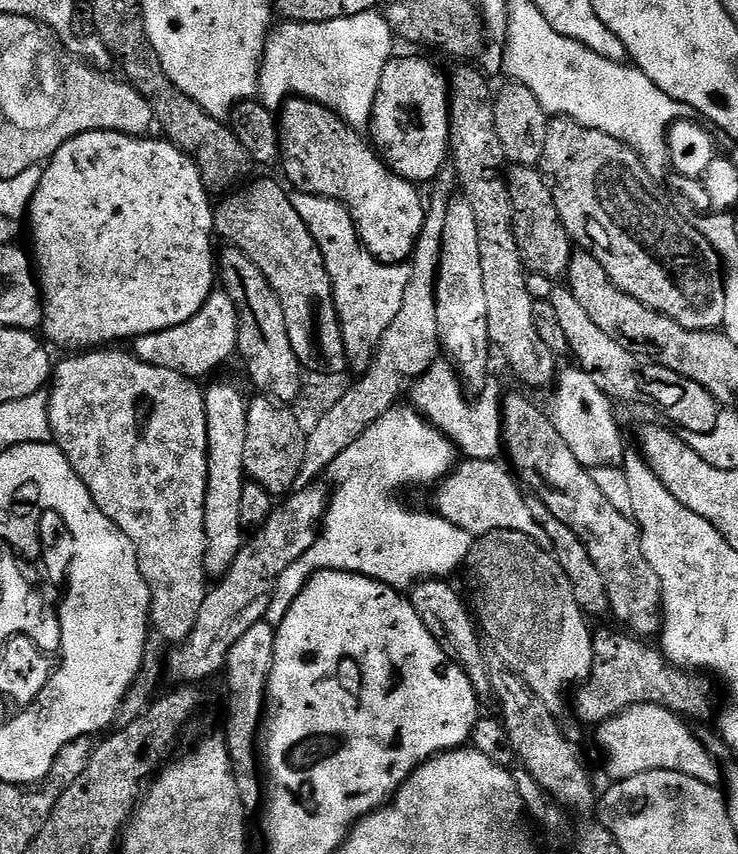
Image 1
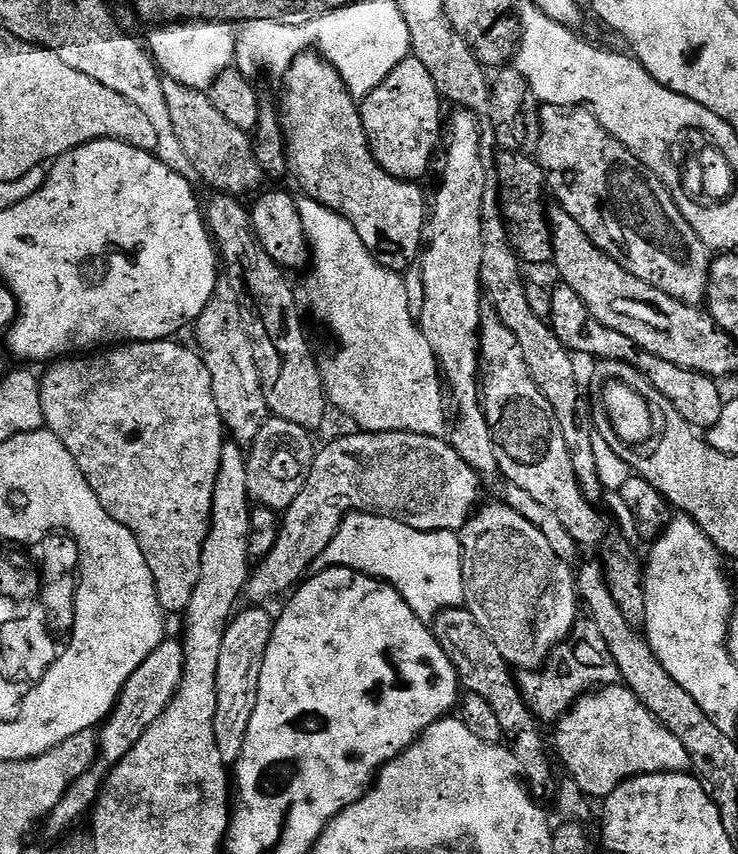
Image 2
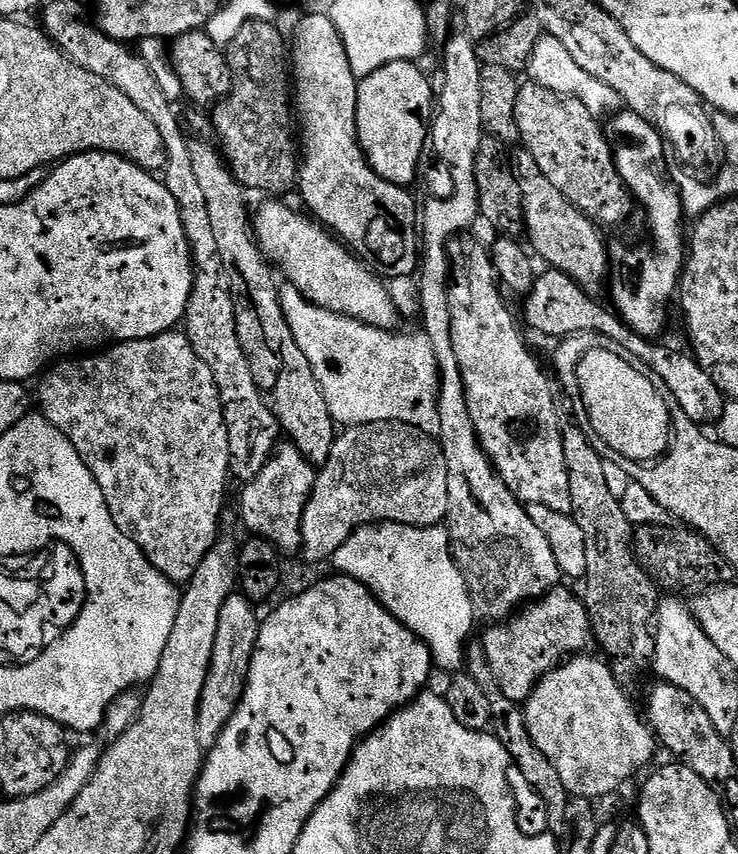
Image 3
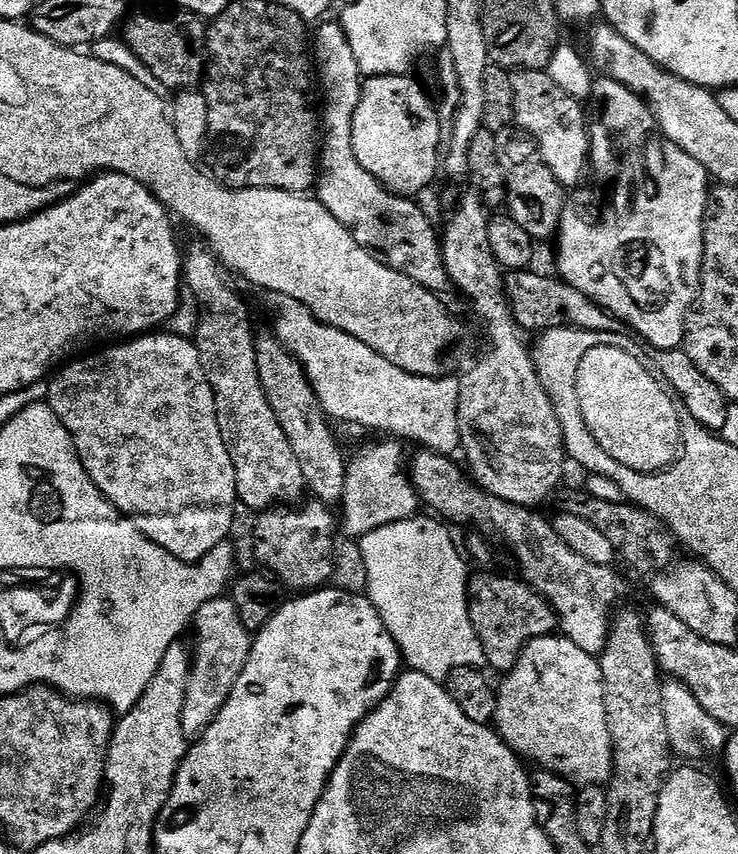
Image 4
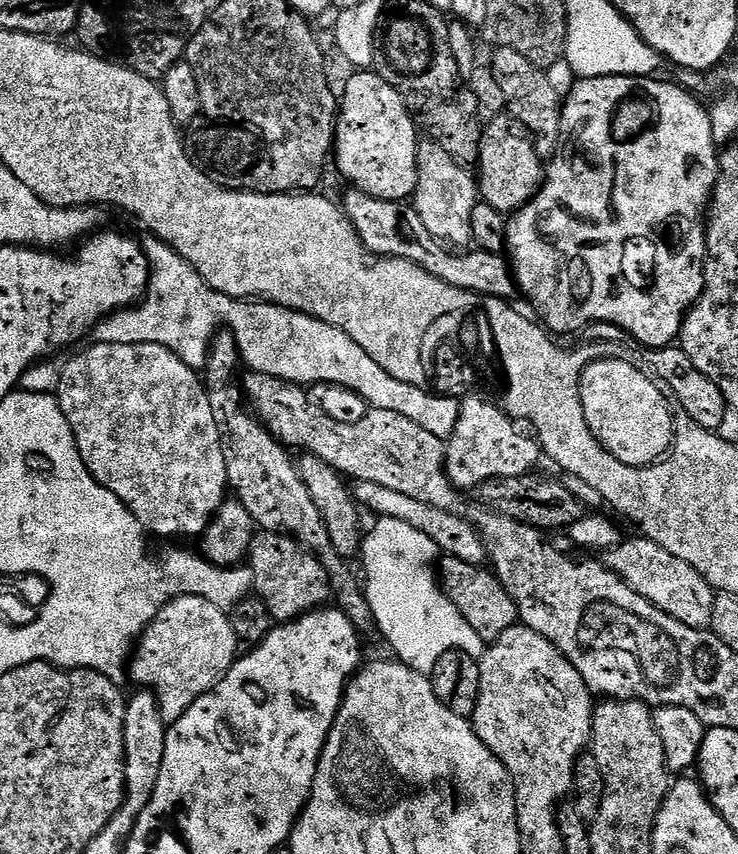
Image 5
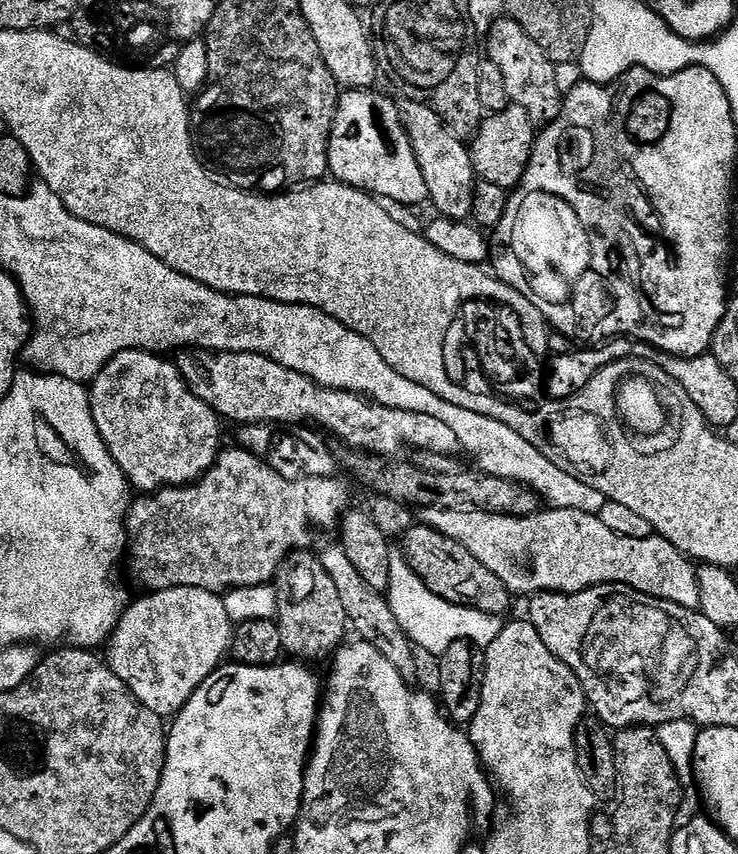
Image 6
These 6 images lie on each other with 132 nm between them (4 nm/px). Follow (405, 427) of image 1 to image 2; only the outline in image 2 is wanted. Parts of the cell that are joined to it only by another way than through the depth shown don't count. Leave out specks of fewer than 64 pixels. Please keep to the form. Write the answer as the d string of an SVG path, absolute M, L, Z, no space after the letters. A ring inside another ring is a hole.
M354 512L344 517L340 536L353 536L356 544L348 548L347 567L389 584L416 612L419 620L435 621L448 608L464 603L464 551L454 532L419 532L385 516Z

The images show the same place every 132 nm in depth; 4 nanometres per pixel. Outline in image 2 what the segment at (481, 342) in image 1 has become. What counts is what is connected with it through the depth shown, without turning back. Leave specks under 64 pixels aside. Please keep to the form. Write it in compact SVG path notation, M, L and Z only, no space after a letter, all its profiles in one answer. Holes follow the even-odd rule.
M467 109L454 114L449 122L447 119L442 134L442 146L446 148L444 180L434 204L435 211L433 214L431 211L428 220L427 244L420 260L422 306L418 308L418 323L434 350L443 385L456 402L454 427L450 432L451 446L475 472L488 478L499 473L500 463L494 434L484 413L480 385L482 357L479 330L484 317L479 304L480 298L482 300L481 212L488 185L487 171L480 156L478 116Z

